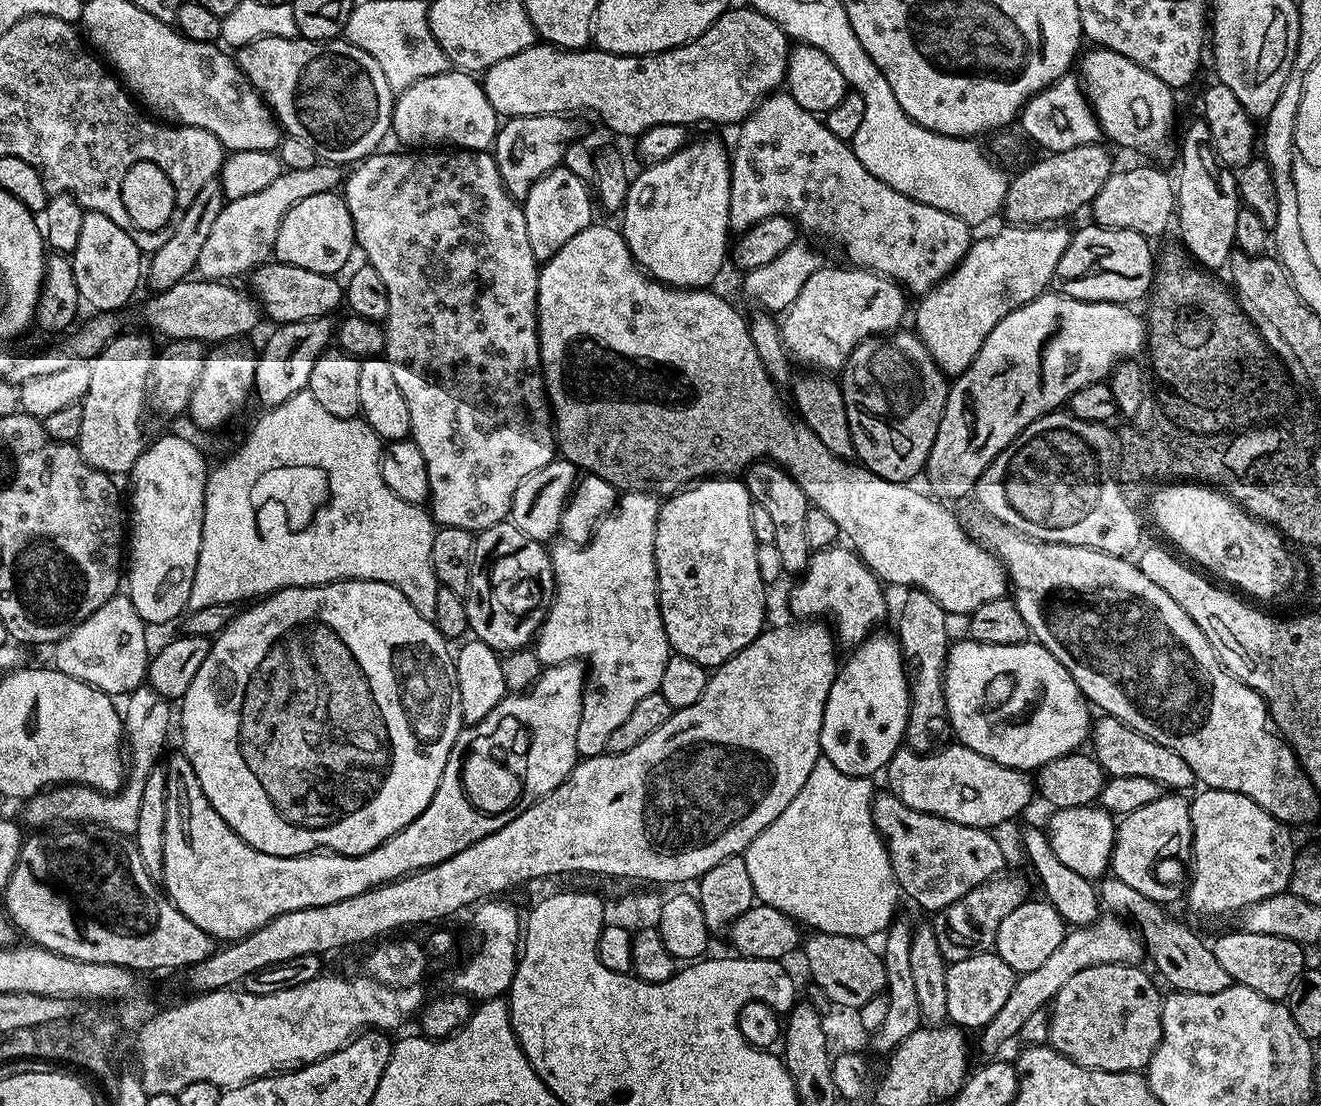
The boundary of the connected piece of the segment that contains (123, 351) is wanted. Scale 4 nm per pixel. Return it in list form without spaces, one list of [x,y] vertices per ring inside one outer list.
[[[130,332],[117,336],[100,351],[95,360],[91,361],[90,390],[80,404],[82,430],[78,447],[82,458],[90,466],[107,472],[113,478],[120,478],[123,472],[124,475],[131,473],[134,462],[143,454],[146,447],[144,428],[140,423],[144,420],[144,404],[146,408],[150,400],[154,351],[152,352],[152,344],[146,337],[139,336],[136,332]]]

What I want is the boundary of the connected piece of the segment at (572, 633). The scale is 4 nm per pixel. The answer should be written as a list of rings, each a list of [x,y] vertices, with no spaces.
[[[648,490],[625,491],[617,499],[614,511],[596,527],[588,543],[559,542],[550,548],[556,593],[544,623],[535,635],[534,651],[544,666],[565,664],[571,660],[586,662],[582,718],[578,722],[576,747],[577,753],[584,758],[599,756],[607,749],[610,733],[634,711],[641,698],[660,690],[662,670],[666,670],[670,649],[660,613],[654,558],[654,534],[661,501],[655,498]]]

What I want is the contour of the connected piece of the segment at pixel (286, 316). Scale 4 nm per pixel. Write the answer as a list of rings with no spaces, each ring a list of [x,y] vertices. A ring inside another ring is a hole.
[[[279,262],[261,264],[251,273],[251,291],[258,301],[263,315],[276,324],[302,322],[306,318],[332,316],[336,307],[344,304],[344,284],[335,275],[327,276],[314,270],[302,270],[302,266],[290,266]]]

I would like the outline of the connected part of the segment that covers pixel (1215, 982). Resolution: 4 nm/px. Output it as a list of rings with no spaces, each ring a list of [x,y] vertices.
[[[1115,878],[1101,879],[1098,895],[1109,913],[1127,914],[1131,917],[1140,939],[1144,941],[1147,959],[1152,959],[1153,966],[1160,971],[1159,979],[1164,979],[1169,984],[1169,989],[1190,994],[1219,994],[1234,983],[1232,976],[1226,974],[1226,969],[1218,963],[1218,958],[1214,958],[1207,939],[1204,941],[1198,933],[1191,932],[1186,925],[1167,916],[1164,913],[1167,911],[1161,905],[1138,894],[1138,890],[1126,886],[1126,882]]]

